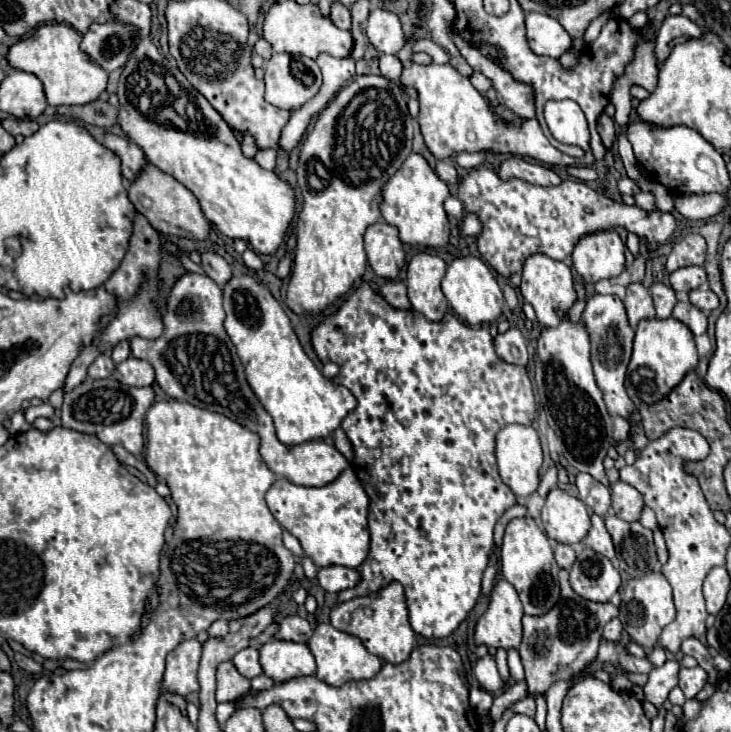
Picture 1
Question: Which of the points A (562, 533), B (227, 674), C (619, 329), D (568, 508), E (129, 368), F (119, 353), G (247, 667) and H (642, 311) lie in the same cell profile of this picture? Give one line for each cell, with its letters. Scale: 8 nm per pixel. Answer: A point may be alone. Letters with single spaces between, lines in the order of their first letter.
A D
B
C
E
F
G
H

